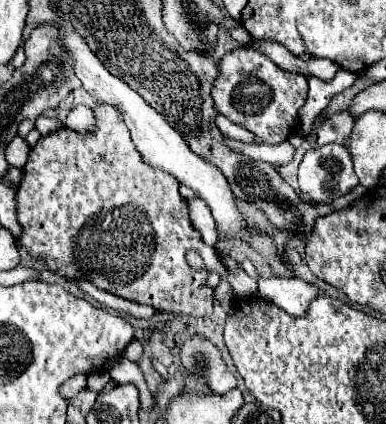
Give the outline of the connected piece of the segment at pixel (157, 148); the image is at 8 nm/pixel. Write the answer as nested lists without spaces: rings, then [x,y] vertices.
[[[56,19],[56,23],[60,25],[62,41],[64,41],[66,51],[74,57],[74,73],[76,73],[76,77],[82,81],[84,89],[88,93],[92,93],[100,103],[114,103],[114,105],[118,105],[118,109],[122,109],[122,117],[124,117],[124,121],[126,121],[126,125],[130,129],[132,143],[136,145],[138,153],[142,155],[142,161],[146,165],[158,167],[158,169],[174,175],[180,183],[192,187],[208,203],[208,207],[212,209],[212,215],[216,219],[218,229],[222,233],[226,233],[228,237],[232,237],[236,241],[244,241],[250,247],[254,247],[258,253],[262,253],[262,257],[270,263],[272,273],[276,277],[294,277],[294,273],[288,269],[288,265],[282,263],[274,239],[268,233],[260,233],[258,229],[250,229],[242,221],[242,213],[236,207],[236,197],[234,197],[224,173],[216,165],[206,161],[202,155],[194,153],[188,147],[188,143],[184,141],[184,137],[156,109],[152,109],[134,89],[130,89],[124,81],[114,77],[112,73],[108,73],[106,67],[98,61],[98,57],[94,57],[94,53],[90,53],[86,41],[82,41],[82,37],[78,37],[78,33],[74,33],[74,29],[66,27],[62,19]]]

